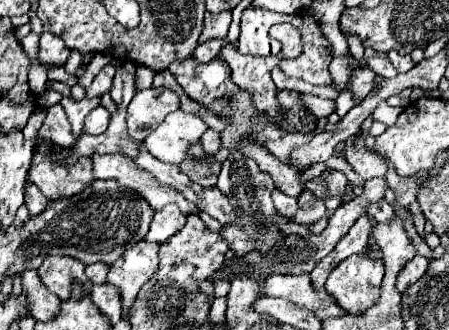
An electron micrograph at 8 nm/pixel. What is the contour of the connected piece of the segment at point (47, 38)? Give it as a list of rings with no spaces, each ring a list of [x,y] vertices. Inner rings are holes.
[[[42,34],[40,36],[40,52],[38,52],[38,60],[42,64],[54,64],[54,66],[62,66],[66,64],[70,56],[70,48],[64,46],[64,40],[54,36],[54,34]]]

